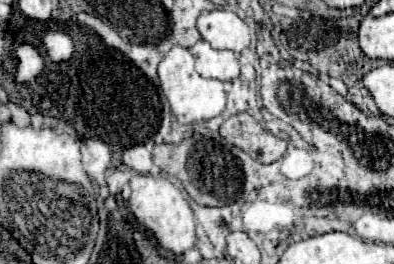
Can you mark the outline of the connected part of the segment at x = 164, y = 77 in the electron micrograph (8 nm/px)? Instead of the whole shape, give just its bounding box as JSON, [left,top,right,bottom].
[159,46,227,124]

